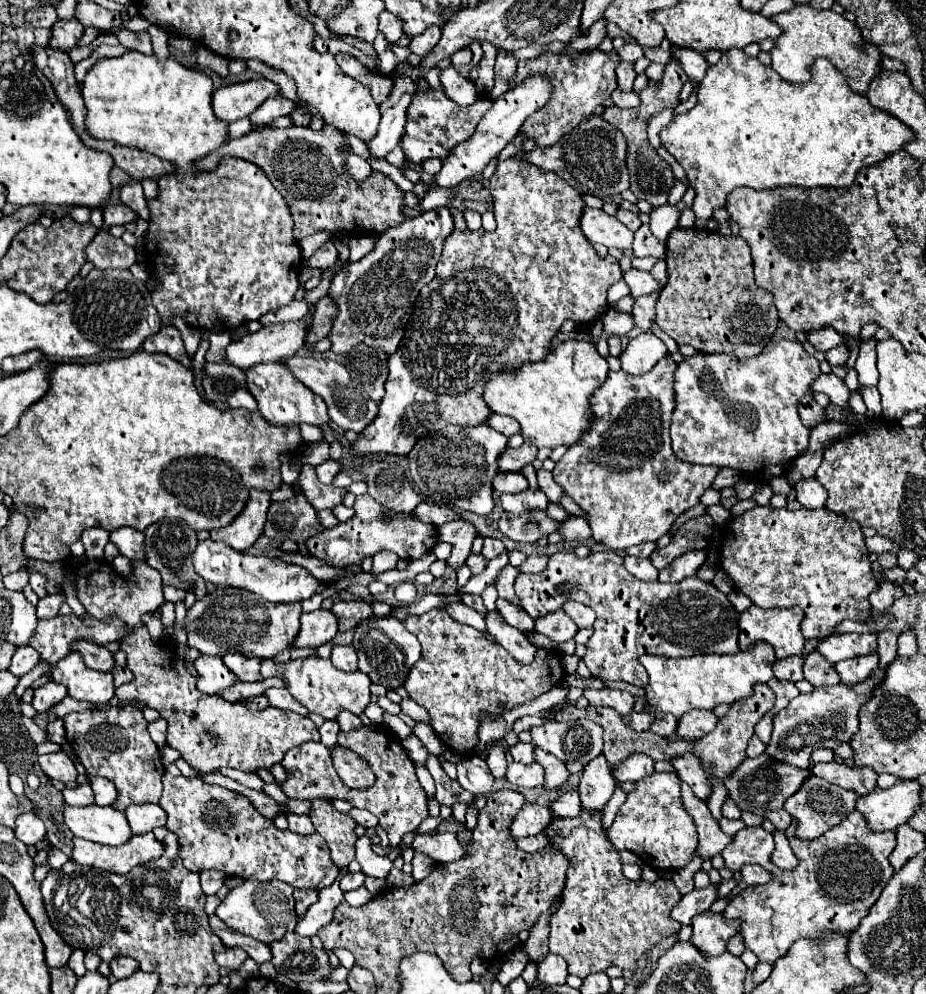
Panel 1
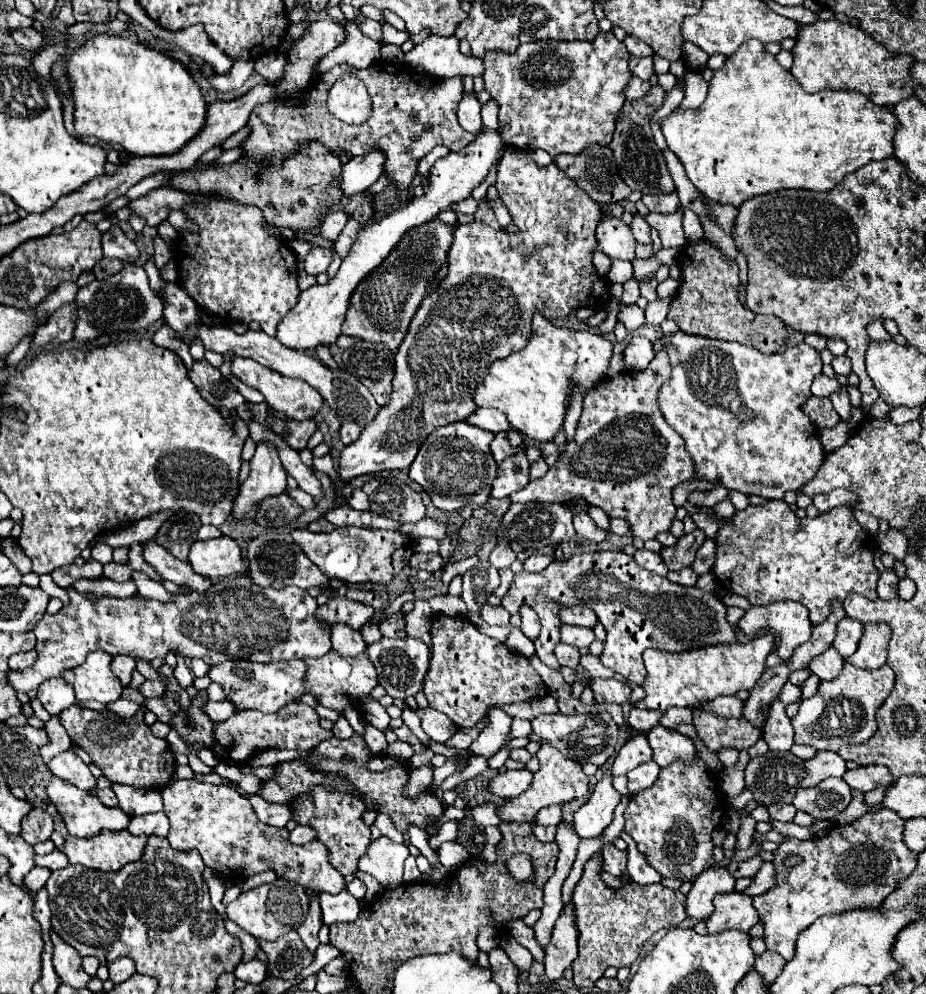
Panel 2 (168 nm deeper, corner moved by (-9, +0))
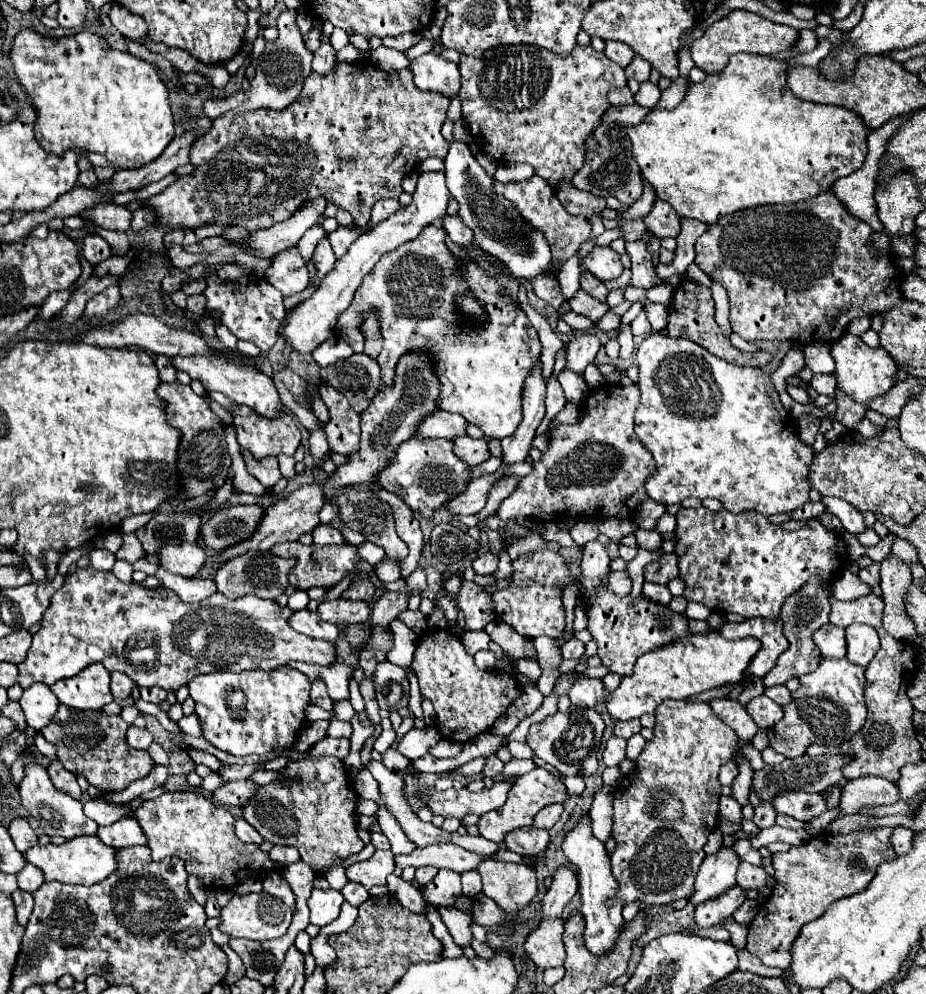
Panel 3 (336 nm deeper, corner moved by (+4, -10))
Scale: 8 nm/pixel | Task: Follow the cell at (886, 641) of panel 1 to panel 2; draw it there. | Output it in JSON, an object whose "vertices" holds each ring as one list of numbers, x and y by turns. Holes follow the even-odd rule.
{"vertices":[[844,659,844,667,838,677,826,681,824,691,818,691,808,701,802,701,800,711,792,719,794,741,806,745,830,745,830,751,838,751,842,745,858,745,870,739,876,729,876,711,894,687,894,671,884,665,880,669,860,669]]}

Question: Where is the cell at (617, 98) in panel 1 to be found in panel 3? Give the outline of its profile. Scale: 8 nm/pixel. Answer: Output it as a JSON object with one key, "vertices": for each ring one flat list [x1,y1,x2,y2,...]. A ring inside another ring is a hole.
{"vertices":[[623,87,623,89,615,89,609,93,609,101,611,105,625,105,625,103,635,103,633,99,633,93,629,91,629,87]]}

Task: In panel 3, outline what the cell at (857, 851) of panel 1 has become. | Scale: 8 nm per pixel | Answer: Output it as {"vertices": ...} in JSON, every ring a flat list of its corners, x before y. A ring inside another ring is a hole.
{"vertices":[[881,827,861,829,849,835,825,833,811,837,807,843,791,847,785,853,775,853,773,869,777,885,749,925,749,953,759,957,769,967,787,969,791,963,789,949,797,939,799,929,805,923,821,917,833,901,865,891,865,887,869,887,869,883,877,875,879,865,897,859,897,853,893,851,889,841,891,831,891,827]]}

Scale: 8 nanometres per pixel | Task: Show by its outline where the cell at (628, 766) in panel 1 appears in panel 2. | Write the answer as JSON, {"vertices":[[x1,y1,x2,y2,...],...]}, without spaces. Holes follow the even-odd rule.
{"vertices":[[634,735,618,751,618,755,614,759,612,773,626,775,628,771,636,769,640,763,646,763,646,761,652,761,652,749,648,745,648,739,642,735]]}

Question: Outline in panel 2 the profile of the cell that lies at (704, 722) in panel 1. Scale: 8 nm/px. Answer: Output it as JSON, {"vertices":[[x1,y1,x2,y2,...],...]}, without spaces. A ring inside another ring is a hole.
{"vertices":[[726,695,726,697,712,699,704,707,708,707,708,711,714,711,714,713,718,713,722,717,742,717,744,701,740,701,736,695]]}

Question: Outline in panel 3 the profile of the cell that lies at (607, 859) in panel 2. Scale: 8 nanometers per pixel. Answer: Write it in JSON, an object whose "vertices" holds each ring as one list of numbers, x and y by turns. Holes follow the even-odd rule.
{"vertices":[[589,813,583,815,571,831,567,831,563,839,563,853,569,859,569,863,575,867,577,879,579,879,579,893,581,893,581,903,583,903,581,911,587,923,585,933,583,933,585,945,591,953,603,955,609,949,613,949,613,943,617,941,617,933,623,923,623,915,621,915,623,905,617,901,617,881,609,865,609,853,605,849,605,843,593,837]]}

